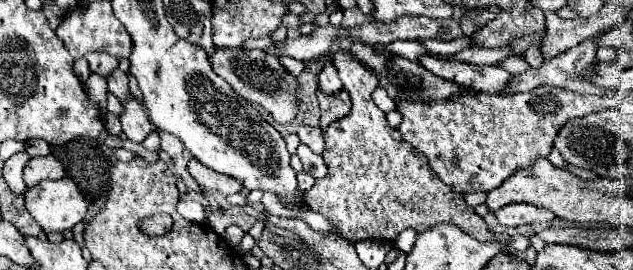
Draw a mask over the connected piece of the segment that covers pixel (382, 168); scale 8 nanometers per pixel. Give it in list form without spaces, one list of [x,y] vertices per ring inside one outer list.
[[[348,51],[332,53],[332,59],[344,89],[350,93],[352,109],[344,119],[324,129],[326,149],[322,157],[328,165],[328,175],[318,179],[306,193],[306,205],[322,213],[336,233],[352,245],[366,239],[392,243],[408,227],[422,233],[438,223],[456,225],[478,241],[500,239],[500,245],[506,245],[510,235],[492,233],[486,221],[476,215],[472,207],[468,209],[464,195],[436,179],[426,157],[410,143],[404,143],[400,131],[386,123],[386,113],[372,101],[372,91],[378,87],[378,79],[372,71]]]

